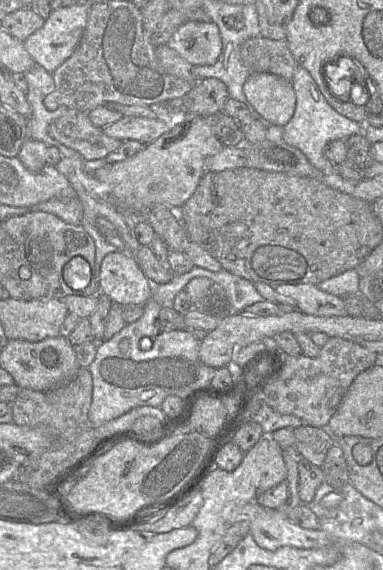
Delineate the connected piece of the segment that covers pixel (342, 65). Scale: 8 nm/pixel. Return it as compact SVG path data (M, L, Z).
M343 53L324 64L323 77L326 79L327 87L332 89L333 96L339 101L351 100L353 104L360 104L366 96L363 93L357 93L355 85L350 82L354 68L351 60Z

